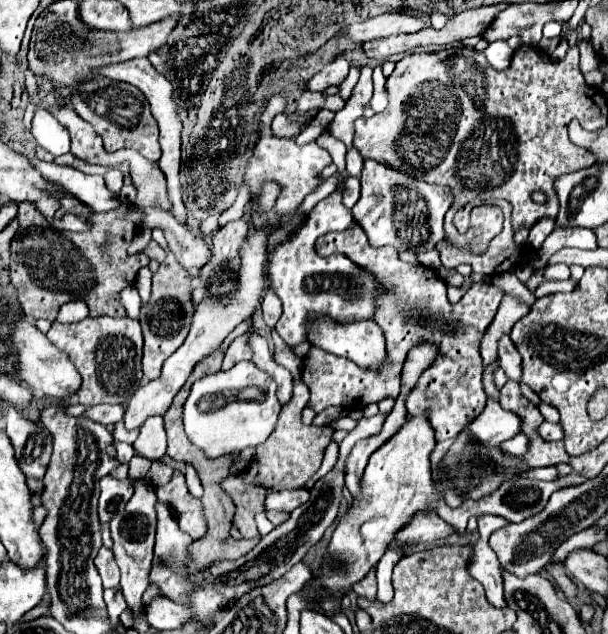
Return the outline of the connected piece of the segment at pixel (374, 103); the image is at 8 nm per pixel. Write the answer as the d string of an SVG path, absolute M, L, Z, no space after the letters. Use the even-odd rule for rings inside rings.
M377 66L373 70L373 82L375 82L375 92L373 92L372 99L369 102L369 105L375 112L383 112L389 104L389 98L387 98L387 92L385 92L385 76L381 72L381 68Z

